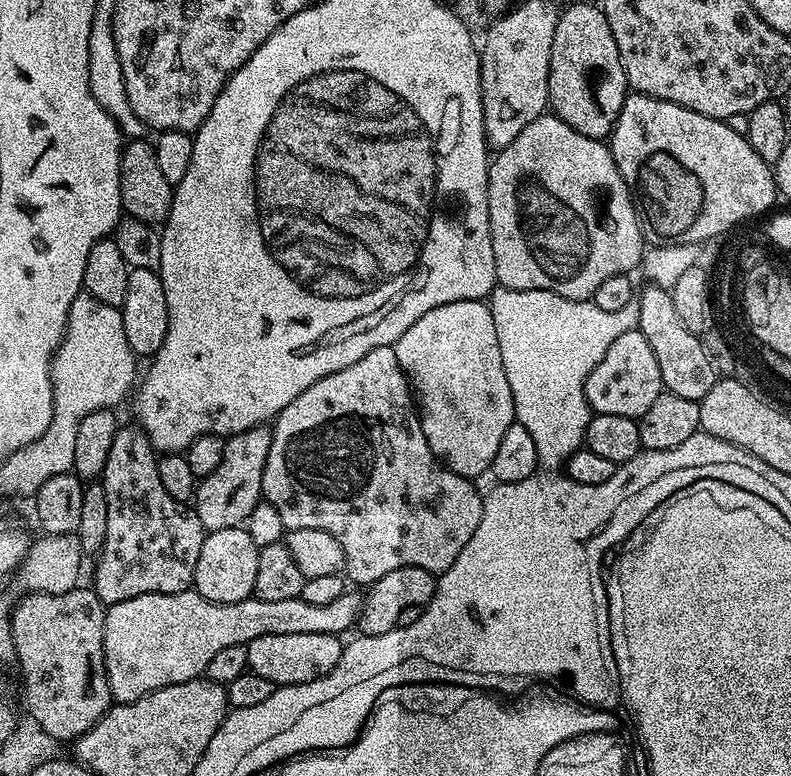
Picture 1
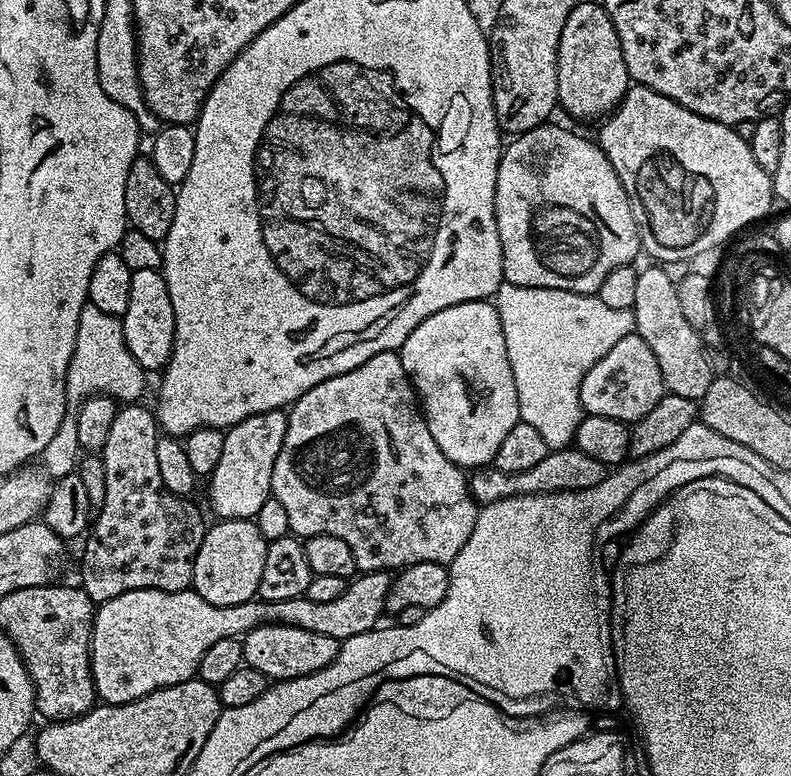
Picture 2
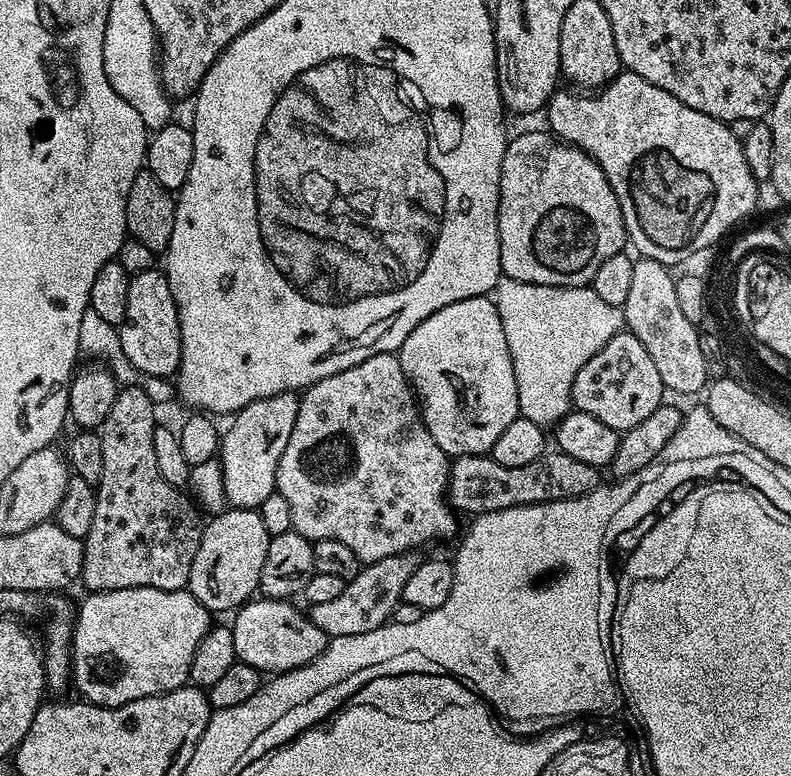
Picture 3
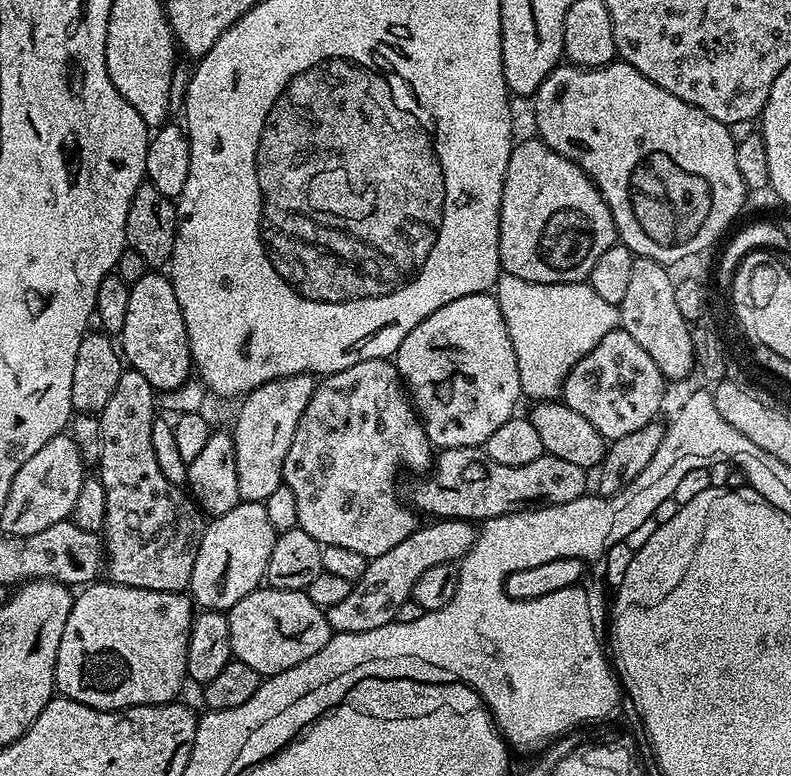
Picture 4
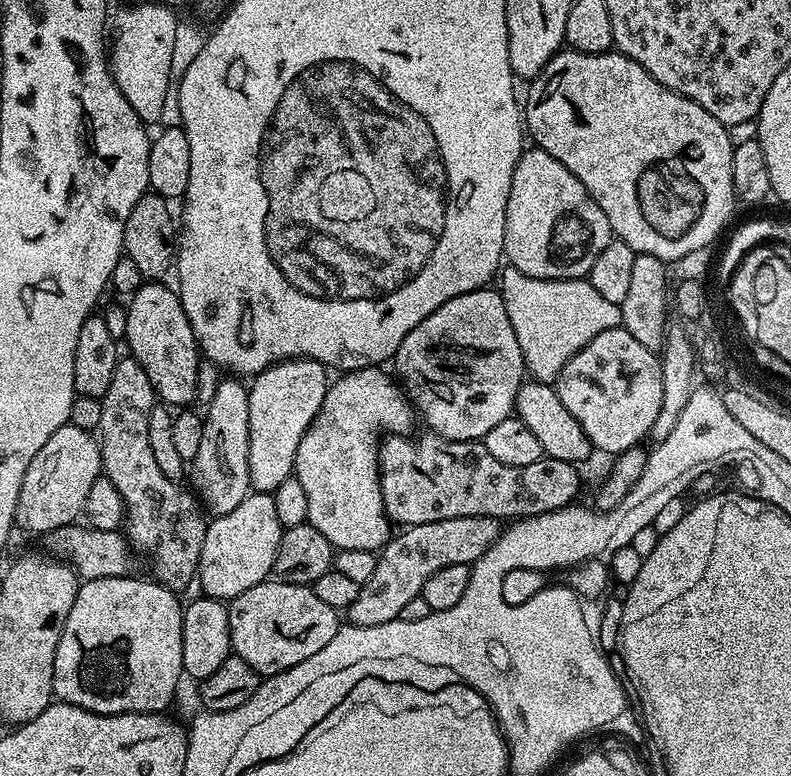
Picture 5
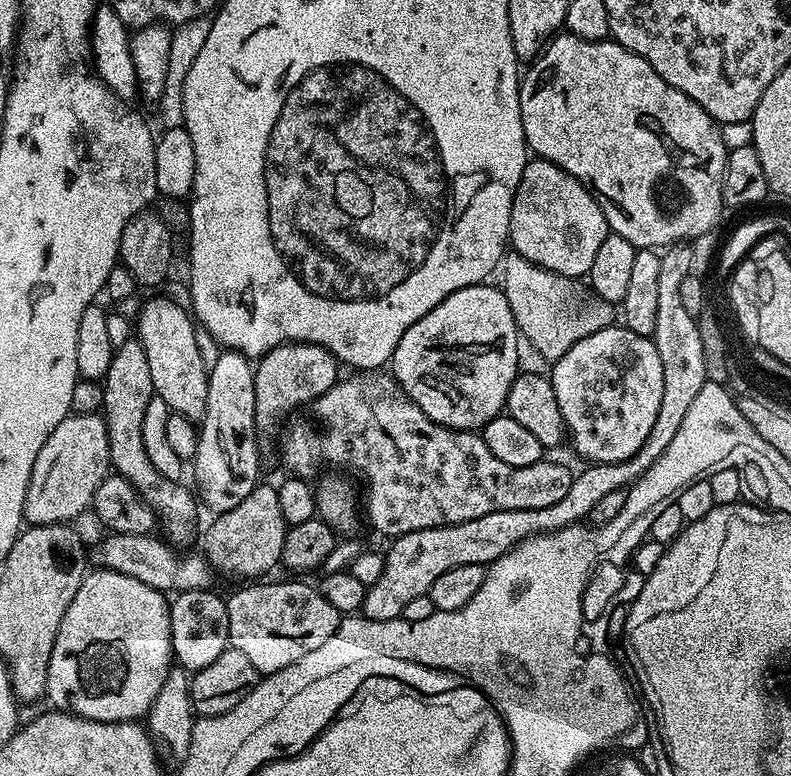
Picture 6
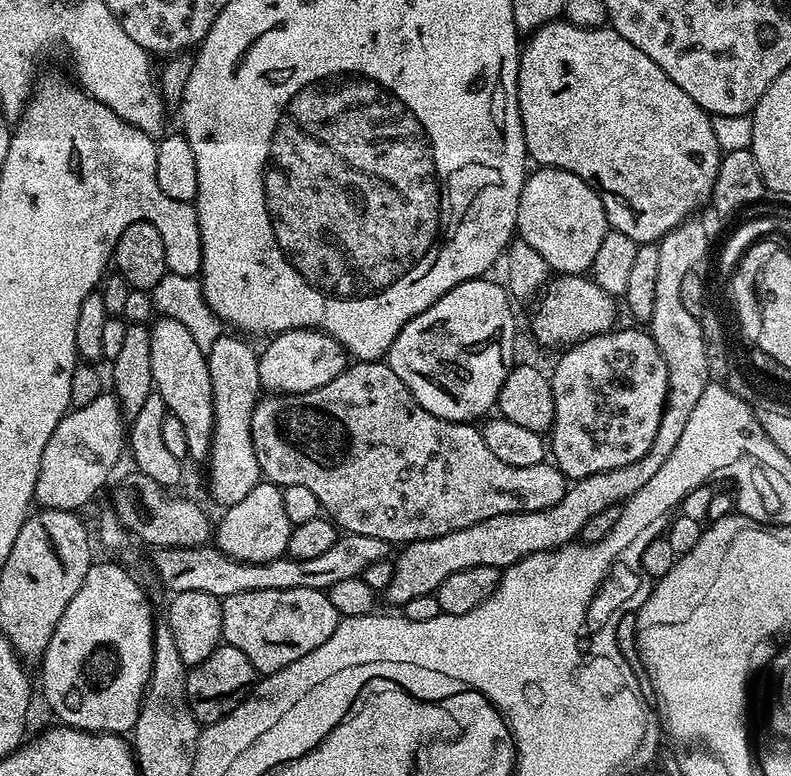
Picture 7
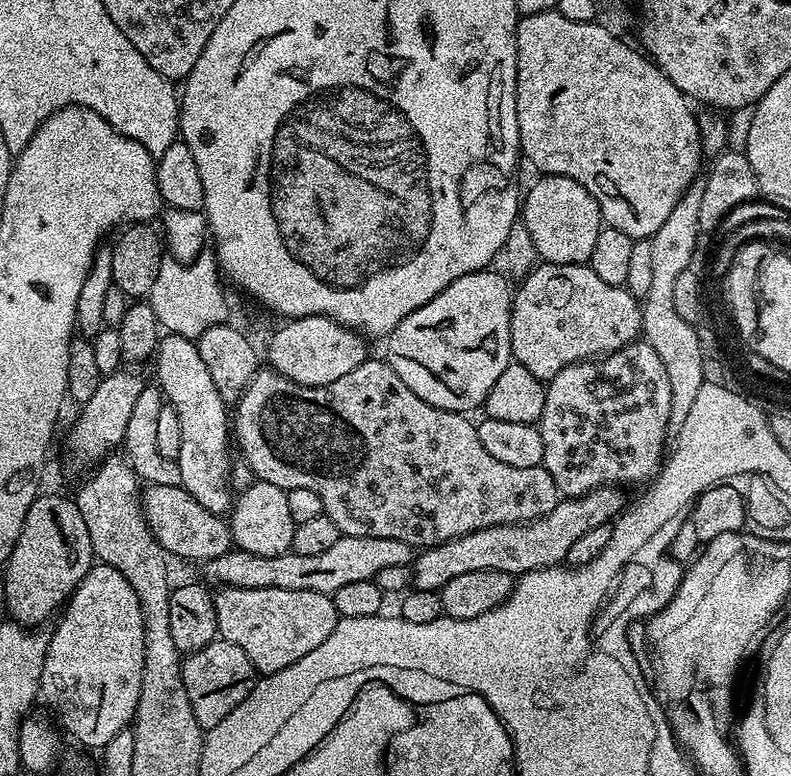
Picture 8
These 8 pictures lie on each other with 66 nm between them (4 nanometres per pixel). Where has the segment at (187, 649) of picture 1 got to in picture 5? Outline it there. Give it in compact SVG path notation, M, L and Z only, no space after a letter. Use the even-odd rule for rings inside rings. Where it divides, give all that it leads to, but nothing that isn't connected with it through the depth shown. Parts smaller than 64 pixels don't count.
M463 516L446 518L442 522L414 524L397 531L383 548L379 549L374 574L360 585L358 598L346 610L348 624L354 626L382 626L400 619L406 602L423 593L426 582L442 566L473 565L500 536L501 521L492 516ZM135 575L115 576L114 578L98 578L86 580L81 583L78 594L74 598L74 606L70 606L70 618L66 618L66 626L62 630L62 638L58 642L58 650L54 654L54 686L52 691L57 701L65 704L73 704L79 708L85 708L91 712L97 712L100 716L117 716L123 712L159 712L176 696L176 687L184 676L182 666L182 618L184 610L182 600L179 600L173 589L164 587L155 579L135 580Z

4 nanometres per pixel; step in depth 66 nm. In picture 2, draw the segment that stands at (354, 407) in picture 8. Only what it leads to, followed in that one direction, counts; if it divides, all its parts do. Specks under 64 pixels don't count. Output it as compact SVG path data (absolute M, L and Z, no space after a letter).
M575 446L550 450L538 466L530 470L522 470L518 474L510 474L506 470L498 470L495 466L475 469L467 477L468 489L477 505L493 504L502 498L521 496L522 494L542 494L543 492L577 492L590 490L590 486L598 486L608 477L609 469L598 458L590 458L590 454L582 454Z

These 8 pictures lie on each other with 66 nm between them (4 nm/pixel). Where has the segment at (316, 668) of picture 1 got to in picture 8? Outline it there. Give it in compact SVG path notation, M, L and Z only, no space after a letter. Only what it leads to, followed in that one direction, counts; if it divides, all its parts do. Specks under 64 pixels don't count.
M220 588L214 596L219 639L234 642L246 650L257 673L286 670L298 658L306 658L310 650L322 646L338 619L331 595L314 590L242 590Z

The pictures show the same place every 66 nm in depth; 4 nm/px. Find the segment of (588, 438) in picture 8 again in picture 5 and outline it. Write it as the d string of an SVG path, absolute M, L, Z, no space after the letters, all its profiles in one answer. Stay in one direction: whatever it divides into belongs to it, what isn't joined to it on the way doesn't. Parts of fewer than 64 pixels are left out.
M623 326L602 330L587 344L578 350L566 362L564 369L554 381L554 387L562 406L574 414L578 426L586 430L586 438L590 438L593 449L597 453L615 454L637 447L643 436L651 433L654 422L658 418L658 410L662 410L662 366L660 357L651 352L642 342L634 338Z

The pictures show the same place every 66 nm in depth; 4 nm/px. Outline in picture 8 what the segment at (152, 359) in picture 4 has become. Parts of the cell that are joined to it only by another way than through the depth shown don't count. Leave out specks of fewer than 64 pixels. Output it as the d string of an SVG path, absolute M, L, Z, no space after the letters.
M171 334L161 335L160 345L156 347L154 357L156 363L156 380L164 399L174 406L174 414L178 414L178 423L182 426L182 450L178 450L175 460L180 468L180 484L206 510L217 514L224 514L234 503L234 488L230 483L230 463L228 464L228 440L230 444L230 410L224 402L218 388L214 386L206 365L199 354L197 341L187 340L181 336Z

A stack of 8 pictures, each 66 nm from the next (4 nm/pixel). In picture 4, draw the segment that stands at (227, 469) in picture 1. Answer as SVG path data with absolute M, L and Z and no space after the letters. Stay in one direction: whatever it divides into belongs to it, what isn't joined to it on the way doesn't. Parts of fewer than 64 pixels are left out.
M307 374L287 376L266 382L243 397L241 404L244 405L236 412L236 426L230 430L241 501L263 502L284 482L286 454L290 454L294 430L306 406L310 406L316 386L317 381Z

